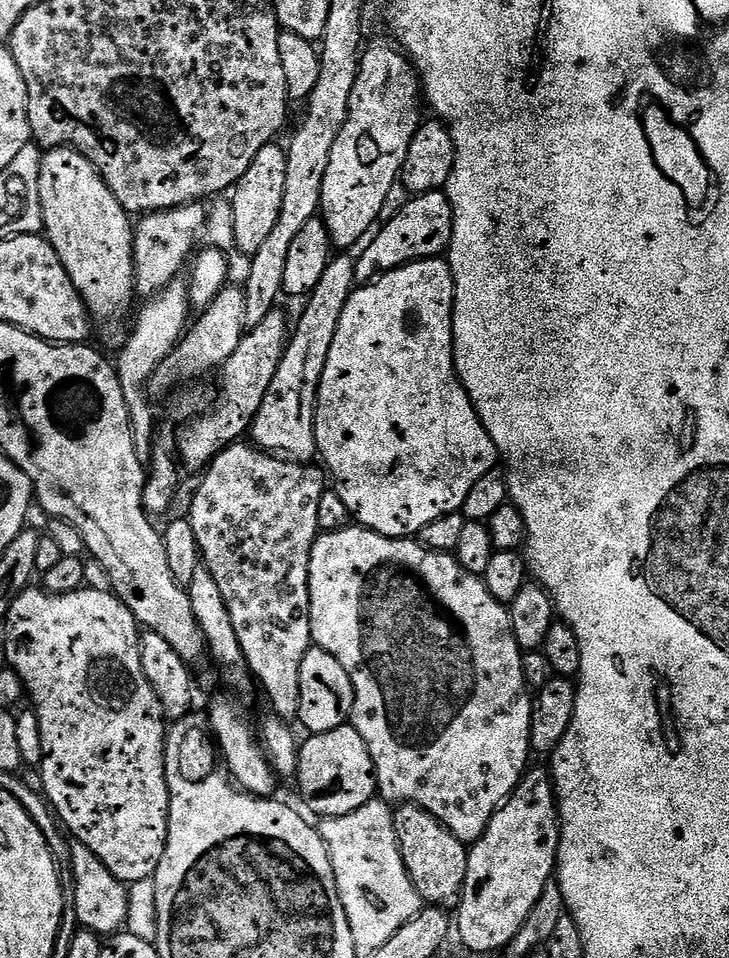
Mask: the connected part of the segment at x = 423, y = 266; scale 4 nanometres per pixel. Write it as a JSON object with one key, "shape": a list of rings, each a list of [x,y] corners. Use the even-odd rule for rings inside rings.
{"shape":[[[444,258],[415,260],[412,264],[403,264],[392,272],[385,272],[371,282],[361,283],[350,294],[342,310],[342,318],[338,318],[338,330],[334,334],[334,342],[330,342],[330,354],[322,370],[316,399],[316,451],[319,459],[324,459],[323,467],[331,483],[332,480],[336,483],[333,484],[334,491],[352,511],[353,521],[361,528],[369,528],[371,532],[395,540],[415,537],[423,528],[430,526],[430,522],[448,516],[452,512],[460,512],[466,502],[466,494],[470,494],[474,482],[478,482],[482,474],[493,471],[498,464],[494,442],[482,426],[466,390],[460,385],[459,376],[456,375],[456,363],[452,353],[452,307],[455,289],[452,271],[447,259]]]}

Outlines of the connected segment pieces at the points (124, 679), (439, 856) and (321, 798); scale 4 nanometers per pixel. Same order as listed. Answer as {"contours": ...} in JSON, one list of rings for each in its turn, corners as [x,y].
{"contours":[[[[29,586],[25,592],[18,594],[18,598],[10,606],[8,611],[7,620],[3,621],[2,628],[4,628],[4,636],[2,636],[2,643],[6,646],[6,661],[10,665],[11,671],[14,671],[20,676],[20,683],[23,691],[32,699],[31,707],[34,709],[36,717],[38,718],[38,726],[42,730],[42,754],[44,757],[39,762],[38,771],[40,771],[40,780],[44,783],[44,792],[48,795],[48,800],[52,803],[54,811],[60,815],[60,820],[69,828],[70,831],[76,835],[75,839],[79,843],[86,845],[97,858],[100,859],[106,866],[106,870],[110,870],[110,874],[114,874],[120,880],[124,881],[125,885],[132,885],[139,880],[153,879],[158,870],[158,866],[162,862],[162,854],[166,850],[166,838],[168,837],[168,783],[166,782],[166,770],[164,769],[164,742],[166,739],[166,721],[164,719],[164,711],[160,708],[158,702],[158,694],[154,694],[154,690],[150,686],[150,682],[146,678],[146,674],[142,670],[142,658],[140,657],[140,637],[142,635],[141,629],[136,623],[134,614],[130,614],[130,610],[125,604],[119,600],[115,592],[111,590],[105,590],[103,592],[100,588],[91,588],[91,586],[85,586],[79,588],[77,592],[71,592],[70,594],[54,594],[53,592],[45,592],[43,587]]],[[[402,804],[393,811],[392,821],[396,824],[396,837],[406,866],[406,874],[418,890],[421,901],[433,908],[452,910],[459,905],[460,895],[464,893],[468,848],[438,818],[416,804]]],[[[351,723],[338,726],[338,730],[317,732],[307,737],[308,741],[299,745],[300,757],[298,758],[298,781],[300,780],[300,796],[304,804],[312,812],[317,812],[317,817],[341,816],[358,810],[358,806],[366,806],[377,795],[376,771],[374,762],[370,758],[368,744],[362,742],[362,734],[353,728]]]]}

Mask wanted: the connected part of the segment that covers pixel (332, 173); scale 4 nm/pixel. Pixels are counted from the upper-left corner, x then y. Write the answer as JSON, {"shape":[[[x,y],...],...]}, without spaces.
{"shape":[[[376,40],[367,45],[350,94],[348,117],[322,178],[319,215],[337,249],[352,250],[348,248],[359,245],[373,231],[372,223],[381,219],[380,211],[400,179],[406,150],[421,126],[420,104],[422,108],[420,78],[407,55],[392,42]]]}

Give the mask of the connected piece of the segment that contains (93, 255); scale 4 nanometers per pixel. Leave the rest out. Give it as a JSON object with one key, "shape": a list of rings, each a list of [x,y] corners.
{"shape":[[[49,148],[41,155],[38,198],[44,219],[43,235],[54,246],[66,274],[70,274],[70,282],[84,299],[103,347],[123,348],[130,331],[124,323],[132,312],[132,299],[138,296],[130,213],[114,198],[100,171],[73,148]]]}

